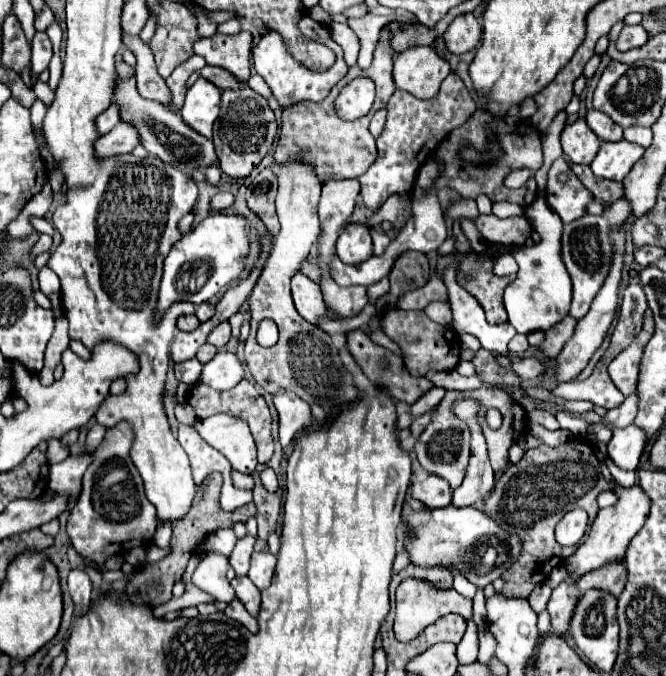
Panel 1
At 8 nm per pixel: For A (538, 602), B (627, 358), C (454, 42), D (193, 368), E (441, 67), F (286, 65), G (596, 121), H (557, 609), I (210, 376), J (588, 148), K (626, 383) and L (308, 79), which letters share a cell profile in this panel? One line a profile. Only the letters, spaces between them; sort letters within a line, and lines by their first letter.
A
B K
C
D
E
F L
G
H
I
J

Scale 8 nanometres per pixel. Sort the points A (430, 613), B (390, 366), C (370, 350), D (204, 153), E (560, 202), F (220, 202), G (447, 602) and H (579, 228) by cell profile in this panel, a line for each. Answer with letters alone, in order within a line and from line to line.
A G
B C
D
E
F
H

